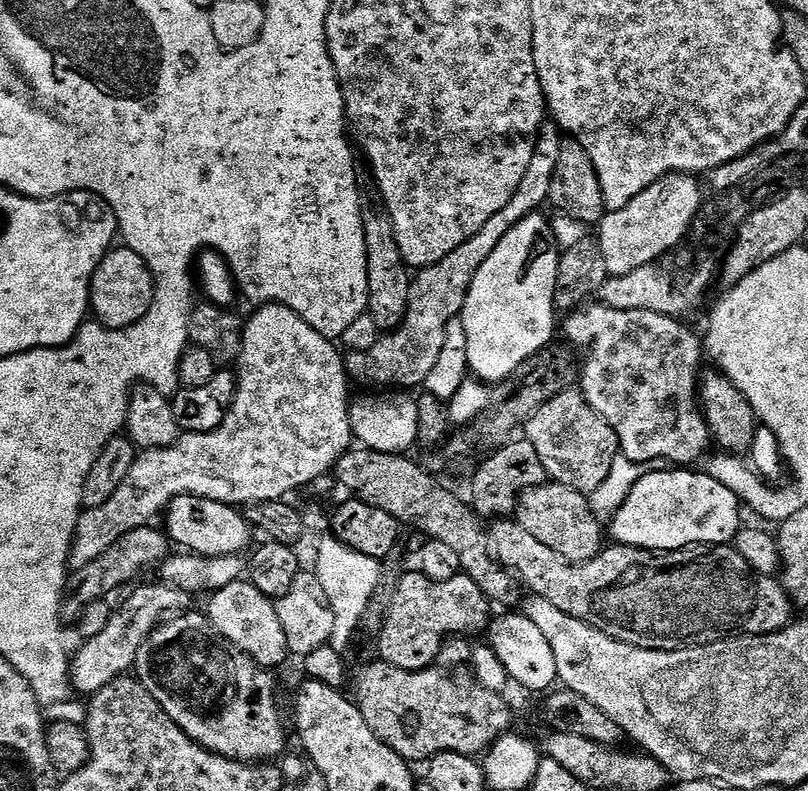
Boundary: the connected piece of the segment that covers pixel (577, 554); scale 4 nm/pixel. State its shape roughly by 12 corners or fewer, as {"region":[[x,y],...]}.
{"region":[[549,482],[520,498],[518,523],[569,564],[605,547],[589,497]]}

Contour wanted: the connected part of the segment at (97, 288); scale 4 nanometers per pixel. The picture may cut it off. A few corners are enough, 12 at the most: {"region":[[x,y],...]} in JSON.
{"region":[[116,246],[92,279],[90,312],[105,329],[148,313],[146,262]]}

